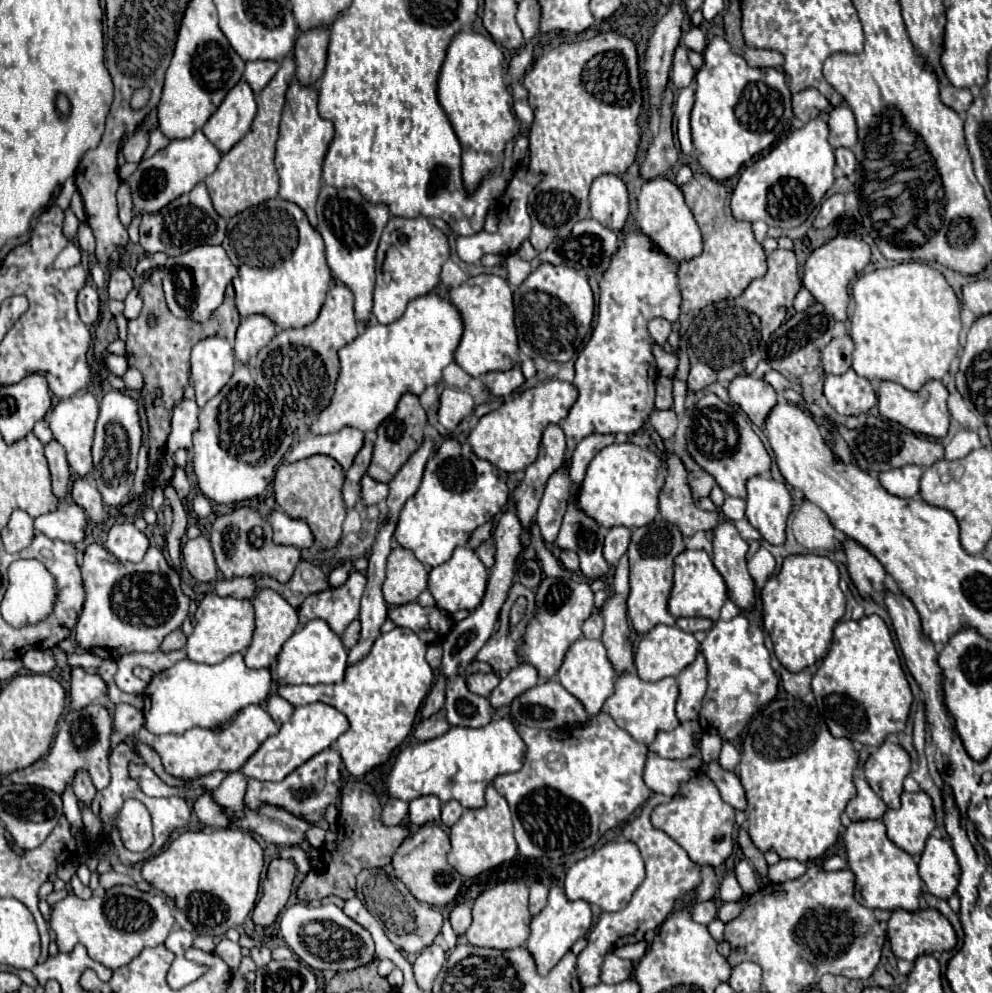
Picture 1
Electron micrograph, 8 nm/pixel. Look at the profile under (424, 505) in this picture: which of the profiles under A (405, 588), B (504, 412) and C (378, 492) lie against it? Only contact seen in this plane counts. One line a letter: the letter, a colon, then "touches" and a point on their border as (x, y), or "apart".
A: touches (413, 554)
B: touches (481, 457)
C: apart

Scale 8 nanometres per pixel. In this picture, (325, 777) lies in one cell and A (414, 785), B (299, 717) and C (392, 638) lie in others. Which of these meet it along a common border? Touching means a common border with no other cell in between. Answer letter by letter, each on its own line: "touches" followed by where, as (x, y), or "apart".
A: apart
B: touches (292, 771)
C: touches (339, 755)

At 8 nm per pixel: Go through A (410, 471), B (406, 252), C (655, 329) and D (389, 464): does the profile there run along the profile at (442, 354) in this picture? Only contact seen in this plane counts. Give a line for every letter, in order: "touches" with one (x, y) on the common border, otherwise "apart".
A: apart
B: touches (403, 312)
C: apart
D: touches (396, 407)

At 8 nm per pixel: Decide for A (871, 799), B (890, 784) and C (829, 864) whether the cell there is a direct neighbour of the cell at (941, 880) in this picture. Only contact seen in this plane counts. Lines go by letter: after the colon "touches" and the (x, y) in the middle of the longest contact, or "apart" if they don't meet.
A: apart
B: apart
C: apart

